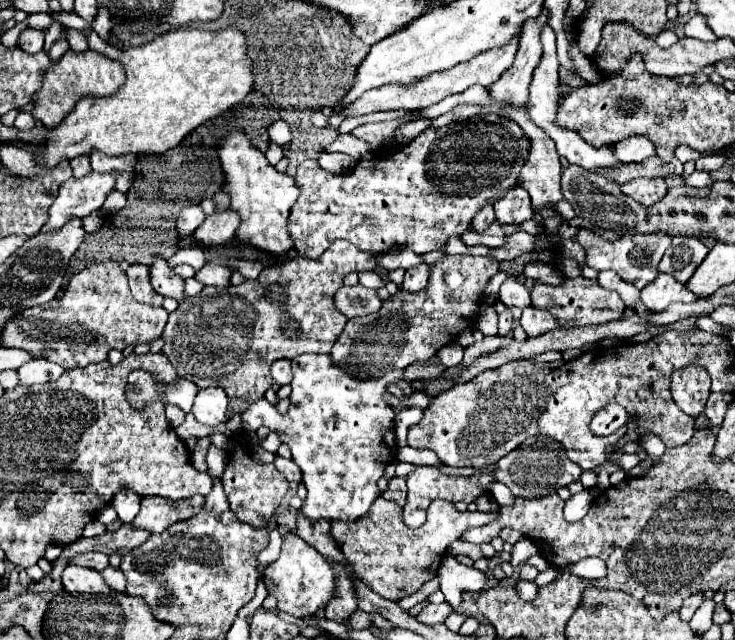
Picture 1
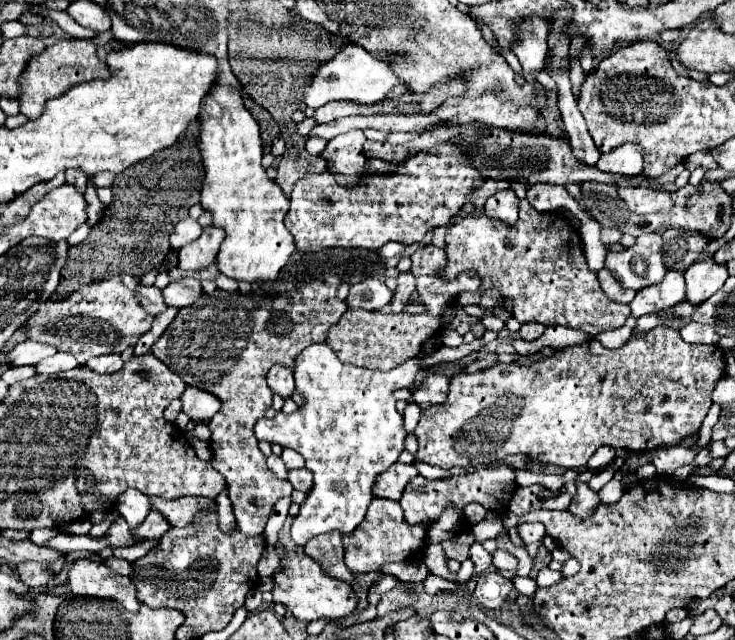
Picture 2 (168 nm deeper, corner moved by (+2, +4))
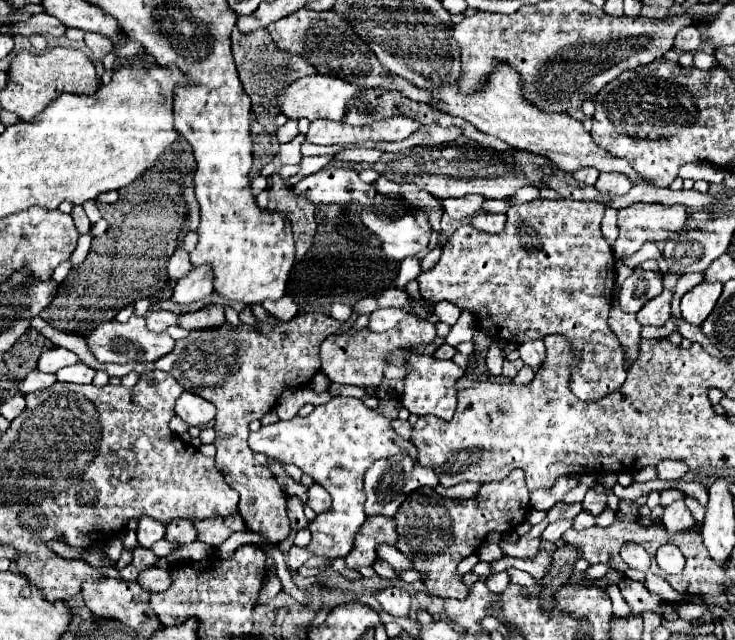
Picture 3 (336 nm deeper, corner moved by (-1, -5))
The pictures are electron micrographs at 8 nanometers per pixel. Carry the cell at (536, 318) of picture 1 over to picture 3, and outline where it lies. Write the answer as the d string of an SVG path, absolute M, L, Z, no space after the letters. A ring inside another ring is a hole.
M533 340L533 342L523 342L519 344L519 354L521 360L533 368L533 372L537 372L543 366L543 358L545 358L545 346L543 340Z

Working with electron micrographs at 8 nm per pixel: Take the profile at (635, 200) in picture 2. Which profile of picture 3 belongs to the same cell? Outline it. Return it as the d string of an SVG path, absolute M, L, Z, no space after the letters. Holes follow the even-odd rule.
M631 204L619 210L619 236L613 242L615 258L627 258L637 252L645 242L663 242L667 238L675 238L687 220L687 210L683 206L663 206L663 204Z

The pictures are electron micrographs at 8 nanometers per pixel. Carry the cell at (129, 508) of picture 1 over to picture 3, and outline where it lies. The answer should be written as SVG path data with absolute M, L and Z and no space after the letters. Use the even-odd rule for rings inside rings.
M141 518L139 520L139 528L137 528L139 546L151 548L157 540L163 538L163 534L165 534L165 524L155 522L153 518Z

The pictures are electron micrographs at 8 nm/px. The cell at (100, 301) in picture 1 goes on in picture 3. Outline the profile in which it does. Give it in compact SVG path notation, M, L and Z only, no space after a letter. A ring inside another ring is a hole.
M131 316L129 322L125 322L125 324L119 324L115 320L105 322L105 324L97 326L89 336L85 336L85 340L99 362L113 362L113 364L155 362L161 356L169 354L175 346L175 340L167 332L163 332L163 334L149 332L145 326L145 318L137 318L137 316Z

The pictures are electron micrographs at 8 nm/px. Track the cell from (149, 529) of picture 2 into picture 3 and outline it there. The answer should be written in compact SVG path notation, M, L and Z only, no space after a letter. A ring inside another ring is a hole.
M173 520L167 524L167 534L165 540L169 542L177 542L177 544L187 544L187 542L195 542L197 534L195 534L195 526L191 520Z

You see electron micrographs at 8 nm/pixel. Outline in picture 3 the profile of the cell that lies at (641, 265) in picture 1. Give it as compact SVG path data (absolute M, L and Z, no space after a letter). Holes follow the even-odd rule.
M637 268L633 276L629 276L621 284L619 306L623 312L637 314L651 298L655 298L663 290L663 280L655 272L647 272Z

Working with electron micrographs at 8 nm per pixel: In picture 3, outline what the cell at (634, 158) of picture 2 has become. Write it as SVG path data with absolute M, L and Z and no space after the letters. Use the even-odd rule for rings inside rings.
M609 172L609 174L601 174L595 188L607 196L607 198L615 198L615 196L623 196L631 190L631 180L625 174L617 174L617 172Z

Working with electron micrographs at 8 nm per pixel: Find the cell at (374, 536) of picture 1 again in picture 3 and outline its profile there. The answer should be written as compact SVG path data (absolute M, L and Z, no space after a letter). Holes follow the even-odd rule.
M369 516L365 524L359 528L359 534L355 536L355 546L351 554L345 556L345 562L349 568L357 566L373 566L377 560L375 546L387 542L387 544L397 544L397 532L395 532L395 522L393 518L385 516Z

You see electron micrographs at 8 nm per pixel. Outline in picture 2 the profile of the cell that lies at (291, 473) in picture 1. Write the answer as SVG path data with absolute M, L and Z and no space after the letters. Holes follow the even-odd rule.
M288 469L288 481L294 489L308 493L312 489L312 471L304 469Z

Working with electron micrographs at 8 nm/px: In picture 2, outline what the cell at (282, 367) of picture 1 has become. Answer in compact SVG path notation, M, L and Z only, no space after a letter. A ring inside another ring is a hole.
M274 365L268 371L268 387L282 395L284 399L288 399L294 393L294 377L292 377L292 369L284 367L284 365Z

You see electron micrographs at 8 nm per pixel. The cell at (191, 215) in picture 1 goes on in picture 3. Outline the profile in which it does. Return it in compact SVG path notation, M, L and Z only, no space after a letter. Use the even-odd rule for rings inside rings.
M177 248L177 250L175 250L175 254L173 254L173 256L171 256L171 260L169 260L169 266L167 266L169 280L177 282L177 280L179 280L179 278L183 278L189 270L191 270L189 254L187 254L183 248Z

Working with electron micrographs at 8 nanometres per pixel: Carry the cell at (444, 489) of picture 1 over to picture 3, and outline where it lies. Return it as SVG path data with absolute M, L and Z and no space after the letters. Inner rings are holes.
M513 470L501 482L489 482L481 486L481 494L475 500L449 502L441 496L409 494L399 506L393 520L397 522L399 552L411 556L413 570L423 576L427 594L439 598L457 598L463 600L469 594L469 588L463 584L463 576L457 572L457 564L477 552L489 532L509 532L517 528L529 512L529 490L525 486L523 470Z

